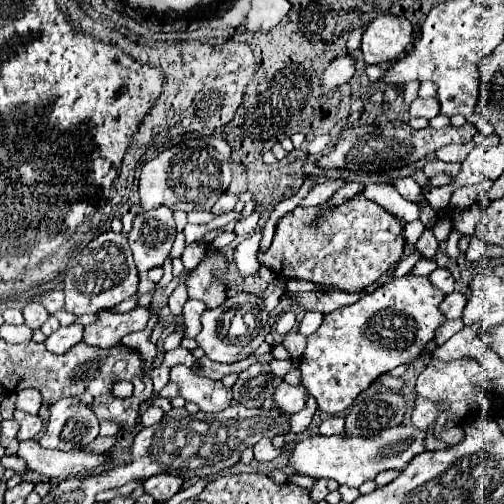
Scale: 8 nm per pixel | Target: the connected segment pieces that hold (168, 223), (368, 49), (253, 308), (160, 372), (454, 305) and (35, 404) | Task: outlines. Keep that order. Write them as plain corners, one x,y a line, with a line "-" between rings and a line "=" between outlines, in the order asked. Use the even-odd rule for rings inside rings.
169,207
139,213
127,235
137,269
149,271
153,267
161,267
171,251
175,235
173,211
=
379,13
363,29
361,53
365,63
397,61
411,43
413,27
405,17
=
239,293
235,297
229,297
221,307
207,309
201,317
201,323
203,323
203,331
195,337
195,341
199,343
199,347
205,351
209,359
221,363
235,363
251,357
257,351
257,347
265,341
265,337
271,333
265,303
253,293
-
227,309
233,309
233,315
231,313
227,315
=
165,365
155,367
155,371
151,373
151,377
153,377
153,383
155,383
155,391
159,393
169,383
169,367
165,367
=
455,291
455,293
451,293
451,295
447,295
447,297
443,299
441,311
445,313
447,319
457,319
457,317
461,317
465,305
467,305
467,297
465,297
463,293
457,293
457,291
=
25,389
25,391
17,393
17,409
37,415
41,409
41,393
33,391
33,389

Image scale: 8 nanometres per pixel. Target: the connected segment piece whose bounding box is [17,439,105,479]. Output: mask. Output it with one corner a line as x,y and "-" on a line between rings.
35,439
31,441
21,441
17,455
27,463
27,469
37,471
47,477
57,477
57,479
67,479
71,475
77,475
81,471
91,473
95,467
99,467
105,457
103,455
91,455
85,451
53,451
53,449
43,449

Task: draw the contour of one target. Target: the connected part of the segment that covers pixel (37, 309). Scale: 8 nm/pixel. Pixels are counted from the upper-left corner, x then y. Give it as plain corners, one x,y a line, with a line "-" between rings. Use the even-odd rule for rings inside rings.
31,301
31,303
27,303
23,307
23,317
25,317
25,325
27,327
39,329
49,319
49,313
47,313
47,309
39,301

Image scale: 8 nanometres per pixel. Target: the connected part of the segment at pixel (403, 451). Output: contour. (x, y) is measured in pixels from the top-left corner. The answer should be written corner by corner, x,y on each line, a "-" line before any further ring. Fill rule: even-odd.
399,425
393,429
385,429
379,435
371,437
345,437
345,435
315,435
305,437
289,453
287,465
293,467
295,475
309,475
315,479
335,479
339,485
361,487
361,483
375,479
377,473
387,469
405,469
409,461
423,453
425,433
413,425

